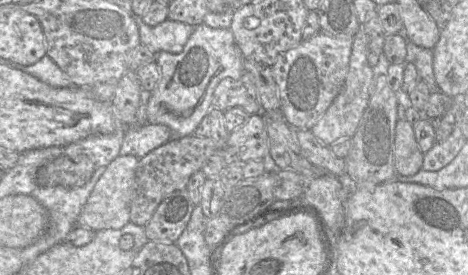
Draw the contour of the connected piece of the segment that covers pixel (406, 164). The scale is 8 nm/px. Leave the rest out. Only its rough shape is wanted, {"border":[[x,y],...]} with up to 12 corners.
{"border":[[398,119],[395,171],[413,176],[423,159],[413,126]]}

